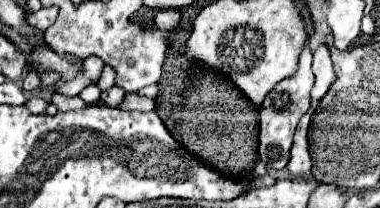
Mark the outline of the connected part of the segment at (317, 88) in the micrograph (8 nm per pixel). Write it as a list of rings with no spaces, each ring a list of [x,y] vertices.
[[[320,45],[314,51],[312,69],[314,69],[314,75],[316,75],[316,81],[314,81],[314,87],[312,87],[312,99],[322,99],[326,95],[328,87],[334,81],[334,69],[332,69],[332,59],[330,59],[328,47]]]

